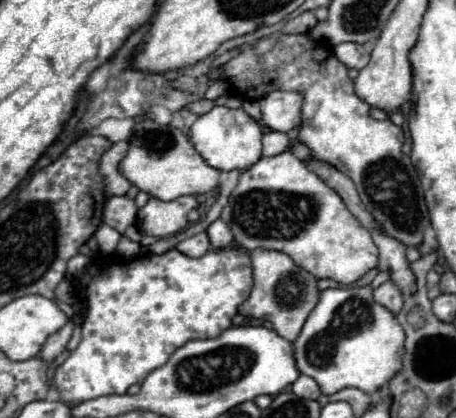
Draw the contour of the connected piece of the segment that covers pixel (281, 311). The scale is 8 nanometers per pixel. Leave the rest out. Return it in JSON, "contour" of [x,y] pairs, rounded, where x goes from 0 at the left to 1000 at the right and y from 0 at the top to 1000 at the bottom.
{"contour":[[[557,596],[557,600],[544,600],[544,615],[553,629],[557,682],[553,682],[548,711],[522,734],[522,749],[535,758],[592,768],[601,778],[601,792],[614,806],[645,816],[671,758],[684,749],[684,739],[697,725],[697,706],[702,706],[702,691],[693,687],[697,667],[684,653],[671,653],[662,639],[645,634],[645,624],[614,600]]]}

